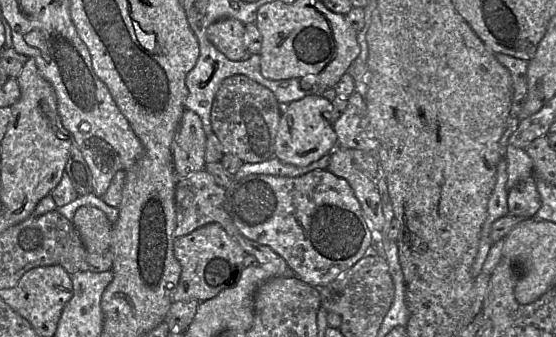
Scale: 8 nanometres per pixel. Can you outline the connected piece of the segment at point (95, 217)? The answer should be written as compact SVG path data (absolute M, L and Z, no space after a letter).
M79 207L72 220L87 252L103 253L109 250L113 224L100 209Z

